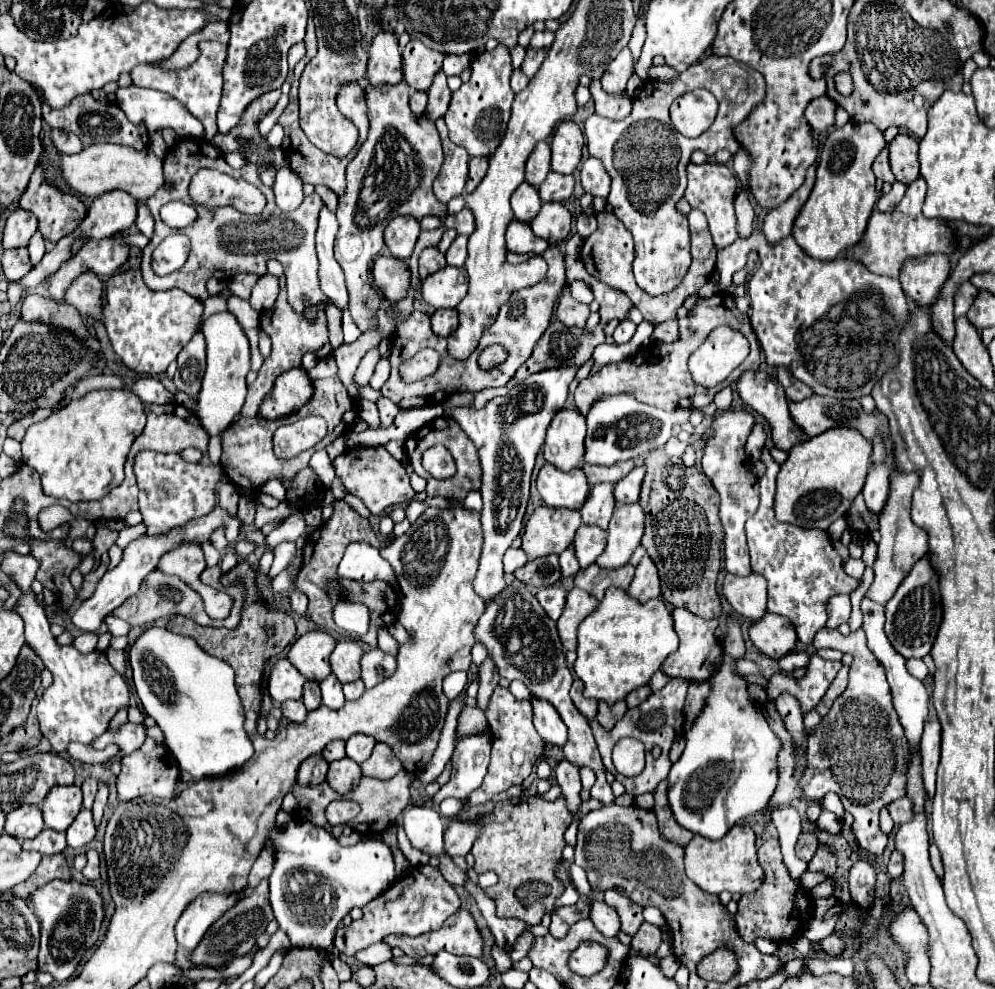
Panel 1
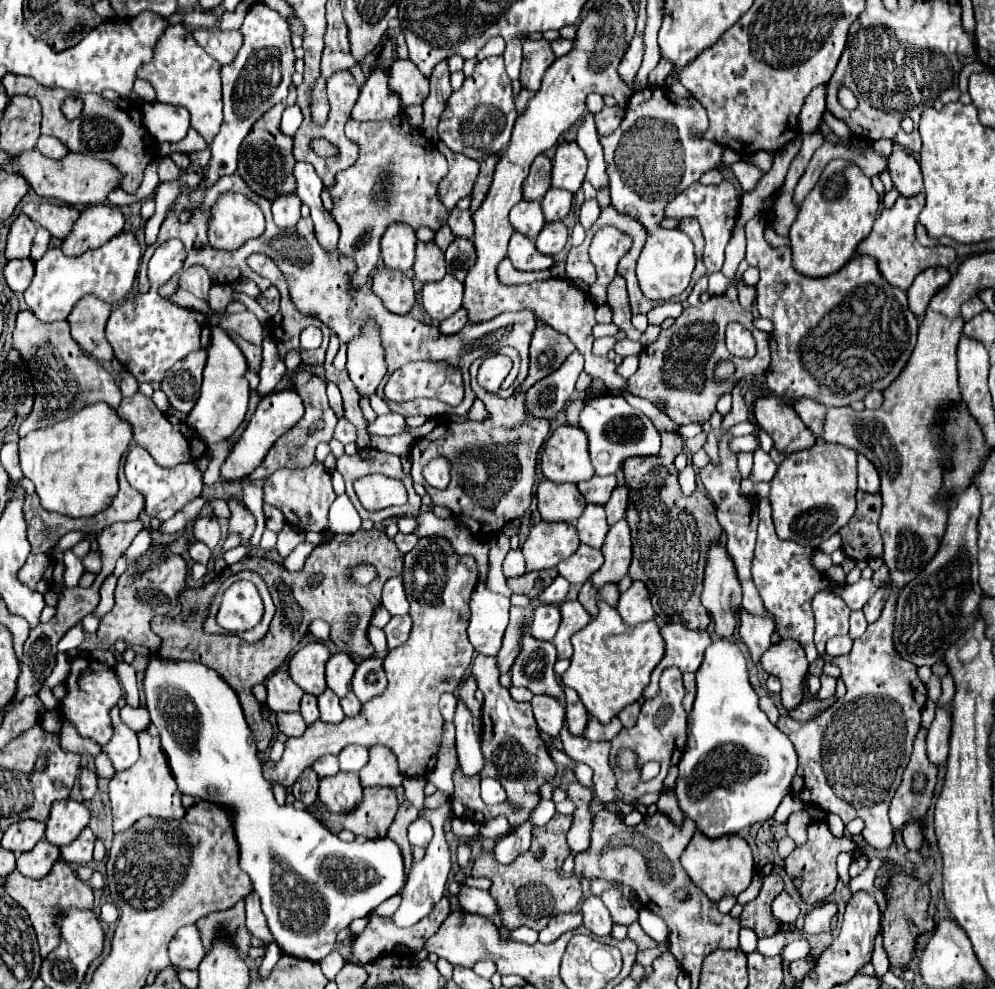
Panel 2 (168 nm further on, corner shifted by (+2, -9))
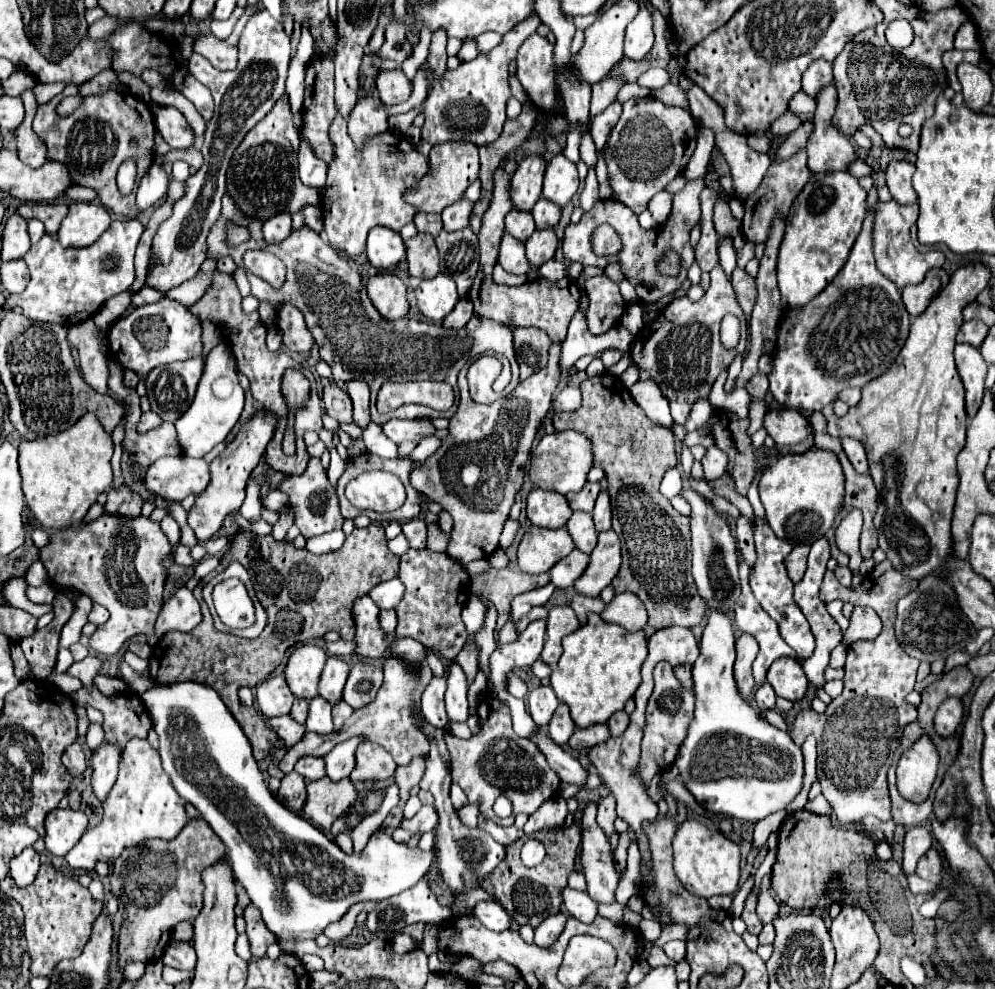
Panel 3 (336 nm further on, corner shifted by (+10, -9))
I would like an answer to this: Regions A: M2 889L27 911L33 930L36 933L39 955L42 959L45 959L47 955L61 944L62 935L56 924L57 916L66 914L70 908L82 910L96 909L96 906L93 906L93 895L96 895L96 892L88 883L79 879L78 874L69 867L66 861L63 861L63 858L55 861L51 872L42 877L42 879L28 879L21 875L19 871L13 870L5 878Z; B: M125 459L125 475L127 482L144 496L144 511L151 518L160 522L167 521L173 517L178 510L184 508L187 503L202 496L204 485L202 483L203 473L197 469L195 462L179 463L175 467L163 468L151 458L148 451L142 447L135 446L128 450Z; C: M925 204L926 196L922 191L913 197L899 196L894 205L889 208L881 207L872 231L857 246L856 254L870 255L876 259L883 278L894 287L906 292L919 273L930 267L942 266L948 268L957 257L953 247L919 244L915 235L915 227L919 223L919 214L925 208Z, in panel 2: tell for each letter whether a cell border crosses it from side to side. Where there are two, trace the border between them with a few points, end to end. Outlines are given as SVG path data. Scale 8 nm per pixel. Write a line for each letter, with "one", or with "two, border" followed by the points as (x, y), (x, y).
A: one
B: one
C: one

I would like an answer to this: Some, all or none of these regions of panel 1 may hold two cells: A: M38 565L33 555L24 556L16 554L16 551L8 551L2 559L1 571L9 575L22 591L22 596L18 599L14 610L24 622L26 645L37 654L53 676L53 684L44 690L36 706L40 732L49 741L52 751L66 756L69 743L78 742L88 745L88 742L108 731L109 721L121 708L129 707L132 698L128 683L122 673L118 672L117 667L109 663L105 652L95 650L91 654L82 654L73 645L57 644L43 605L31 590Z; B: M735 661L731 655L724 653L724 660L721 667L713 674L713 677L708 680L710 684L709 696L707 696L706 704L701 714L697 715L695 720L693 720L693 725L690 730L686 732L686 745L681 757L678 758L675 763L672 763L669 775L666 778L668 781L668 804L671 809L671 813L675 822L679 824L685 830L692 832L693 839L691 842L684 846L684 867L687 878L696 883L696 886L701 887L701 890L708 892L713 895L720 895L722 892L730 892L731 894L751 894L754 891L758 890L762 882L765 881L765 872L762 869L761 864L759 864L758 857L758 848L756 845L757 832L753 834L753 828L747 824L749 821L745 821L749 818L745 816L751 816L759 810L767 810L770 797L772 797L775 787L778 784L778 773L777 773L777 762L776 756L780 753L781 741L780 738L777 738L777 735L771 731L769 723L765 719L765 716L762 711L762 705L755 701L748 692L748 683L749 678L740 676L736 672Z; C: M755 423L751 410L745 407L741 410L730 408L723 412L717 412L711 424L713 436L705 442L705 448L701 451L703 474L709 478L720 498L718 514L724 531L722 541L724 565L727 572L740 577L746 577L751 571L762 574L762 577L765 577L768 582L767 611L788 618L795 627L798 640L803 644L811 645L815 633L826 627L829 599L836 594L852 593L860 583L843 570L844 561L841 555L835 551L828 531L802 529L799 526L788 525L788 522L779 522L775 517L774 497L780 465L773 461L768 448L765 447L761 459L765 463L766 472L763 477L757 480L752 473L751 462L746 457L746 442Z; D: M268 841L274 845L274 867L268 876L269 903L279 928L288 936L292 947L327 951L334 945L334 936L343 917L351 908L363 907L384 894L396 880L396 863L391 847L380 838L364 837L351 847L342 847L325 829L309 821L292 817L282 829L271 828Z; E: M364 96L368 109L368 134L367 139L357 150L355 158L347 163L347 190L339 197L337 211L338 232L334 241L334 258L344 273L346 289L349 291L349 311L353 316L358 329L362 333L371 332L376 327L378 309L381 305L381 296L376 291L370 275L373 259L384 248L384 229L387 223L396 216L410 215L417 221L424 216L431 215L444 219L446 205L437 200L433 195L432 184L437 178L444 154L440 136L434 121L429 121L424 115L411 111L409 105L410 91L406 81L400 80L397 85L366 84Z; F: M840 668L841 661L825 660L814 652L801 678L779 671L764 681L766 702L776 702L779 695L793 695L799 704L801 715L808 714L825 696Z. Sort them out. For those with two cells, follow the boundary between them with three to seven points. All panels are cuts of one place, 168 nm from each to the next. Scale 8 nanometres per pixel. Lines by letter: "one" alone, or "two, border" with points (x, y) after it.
A: one
B: two, border (745, 821), (737, 822), (719, 839), (713, 840), (703, 835), (694, 835)
C: two, border (757, 480), (758, 506), (743, 526), (752, 570)
D: one
E: one
F: one

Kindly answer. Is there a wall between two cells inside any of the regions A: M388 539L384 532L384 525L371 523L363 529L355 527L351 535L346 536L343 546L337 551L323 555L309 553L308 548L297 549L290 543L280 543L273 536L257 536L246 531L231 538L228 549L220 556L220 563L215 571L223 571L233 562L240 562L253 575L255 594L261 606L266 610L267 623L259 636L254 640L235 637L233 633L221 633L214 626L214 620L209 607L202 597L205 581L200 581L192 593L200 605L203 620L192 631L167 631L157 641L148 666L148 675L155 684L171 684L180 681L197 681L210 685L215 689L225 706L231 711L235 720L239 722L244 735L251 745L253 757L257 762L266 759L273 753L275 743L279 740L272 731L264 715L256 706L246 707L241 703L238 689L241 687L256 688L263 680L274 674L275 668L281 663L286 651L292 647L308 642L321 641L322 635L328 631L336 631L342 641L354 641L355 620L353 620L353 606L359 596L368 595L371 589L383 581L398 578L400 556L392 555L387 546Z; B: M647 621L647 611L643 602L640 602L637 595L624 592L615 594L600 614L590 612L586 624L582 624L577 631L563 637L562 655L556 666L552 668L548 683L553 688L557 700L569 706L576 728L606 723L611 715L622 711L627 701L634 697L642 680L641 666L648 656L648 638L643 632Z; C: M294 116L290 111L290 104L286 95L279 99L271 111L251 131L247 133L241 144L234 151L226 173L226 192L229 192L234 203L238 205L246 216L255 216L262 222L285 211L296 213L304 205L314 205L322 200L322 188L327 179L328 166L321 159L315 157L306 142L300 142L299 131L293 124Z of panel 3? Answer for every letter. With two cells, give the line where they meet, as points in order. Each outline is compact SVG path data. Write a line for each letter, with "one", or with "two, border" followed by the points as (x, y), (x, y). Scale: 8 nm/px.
A: one
B: two, border (600, 613), (609, 623), (618, 624), (628, 630), (642, 630)
C: two, border (301, 143), (297, 148), (296, 169), (298, 177), (306, 186), (321, 190)

